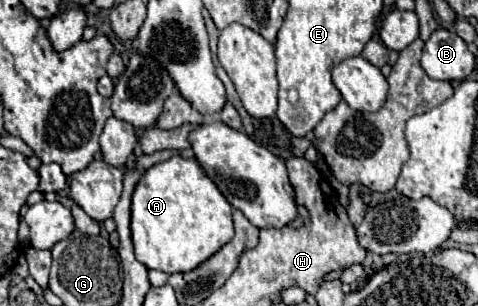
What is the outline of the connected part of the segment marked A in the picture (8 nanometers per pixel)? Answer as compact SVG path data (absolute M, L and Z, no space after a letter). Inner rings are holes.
M171 157L149 167L133 193L131 235L135 257L147 269L187 273L207 261L233 237L233 207L195 157Z

